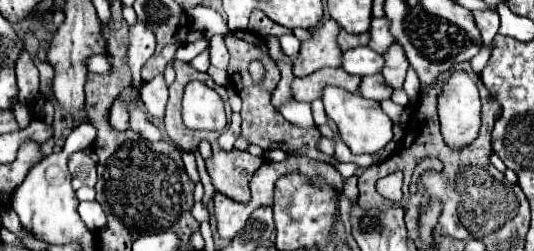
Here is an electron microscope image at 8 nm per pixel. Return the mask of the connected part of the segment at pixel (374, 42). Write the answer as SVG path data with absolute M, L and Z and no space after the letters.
M374 17L372 27L370 27L370 43L368 43L368 47L374 49L376 53L384 53L392 43L394 43L394 37L390 37L386 17L382 17L382 19Z

